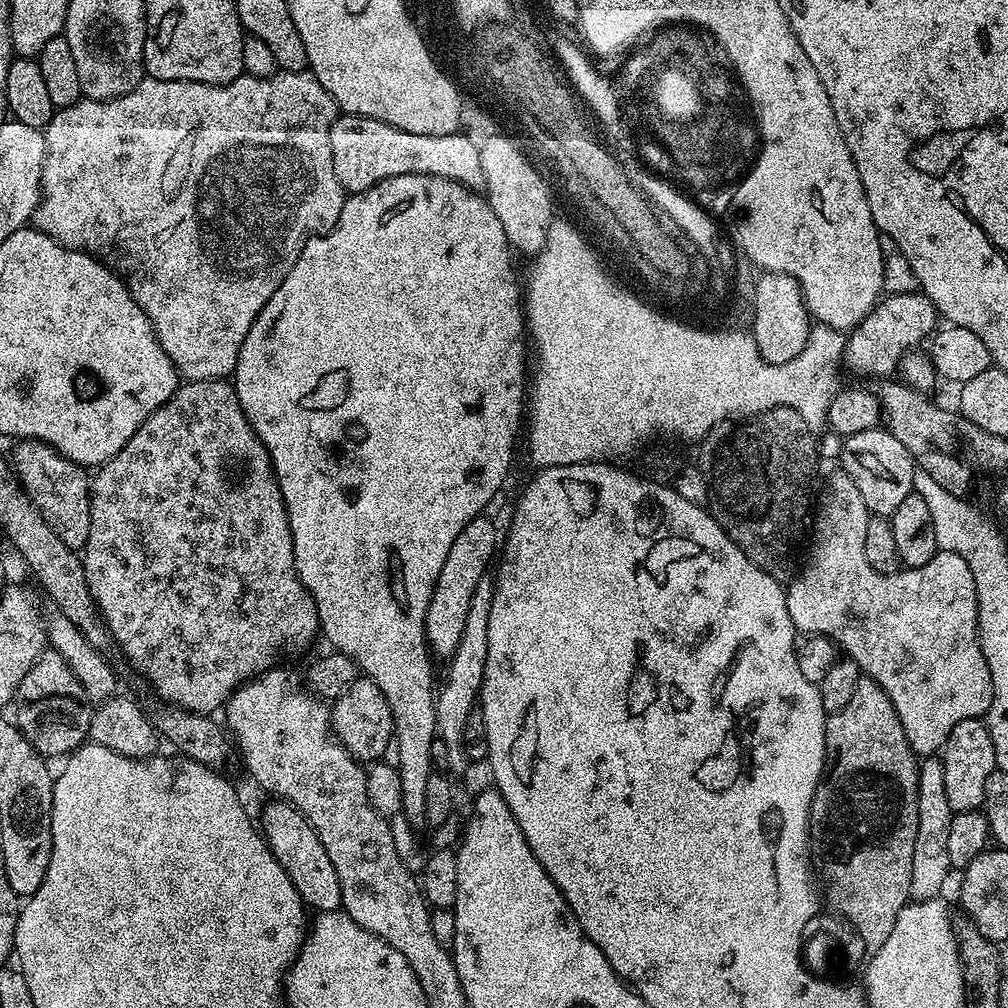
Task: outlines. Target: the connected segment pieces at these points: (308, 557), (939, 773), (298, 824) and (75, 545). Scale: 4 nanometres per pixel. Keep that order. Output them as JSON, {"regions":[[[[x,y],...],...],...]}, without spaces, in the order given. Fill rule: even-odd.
{"regions":[[[[402,174],[401,176],[388,176],[384,180],[379,180],[372,188],[365,192],[353,192],[347,197],[342,206],[342,212],[338,214],[338,222],[335,229],[326,233],[324,236],[313,236],[312,239],[304,243],[294,266],[286,274],[286,278],[270,294],[270,302],[266,302],[264,310],[258,314],[254,326],[250,326],[250,334],[246,336],[246,342],[242,342],[242,350],[238,354],[238,362],[234,373],[234,387],[236,396],[240,399],[240,408],[248,416],[250,426],[256,432],[256,437],[264,443],[268,451],[268,457],[272,459],[272,469],[276,475],[278,486],[282,490],[282,498],[286,506],[286,514],[290,522],[290,534],[294,542],[294,558],[296,559],[296,569],[300,575],[300,580],[306,586],[306,590],[316,600],[316,609],[320,619],[322,636],[332,643],[331,647],[338,652],[345,652],[355,660],[361,673],[367,679],[374,681],[382,690],[386,702],[392,711],[392,726],[394,729],[394,753],[396,752],[395,763],[398,765],[402,782],[402,815],[410,822],[410,826],[417,830],[423,829],[426,824],[426,782],[434,775],[430,750],[432,744],[438,738],[436,731],[436,697],[434,695],[434,684],[432,688],[432,660],[433,653],[430,651],[428,643],[428,629],[426,621],[428,619],[428,607],[432,601],[432,595],[436,589],[438,576],[442,574],[442,564],[446,562],[446,554],[450,554],[450,546],[454,546],[454,538],[462,534],[466,525],[478,515],[485,511],[484,507],[495,498],[500,492],[500,487],[504,484],[504,479],[508,476],[508,471],[512,468],[512,451],[516,448],[516,435],[522,432],[522,417],[526,412],[526,380],[522,376],[524,372],[524,340],[526,344],[526,312],[522,307],[522,292],[512,288],[512,282],[518,275],[517,269],[512,268],[509,259],[506,256],[506,232],[499,226],[494,226],[492,212],[487,212],[484,204],[474,202],[459,194],[452,186],[442,186],[432,176],[426,174]]],[[[939,755],[925,756],[919,761],[918,774],[918,838],[914,838],[912,863],[912,896],[917,900],[935,900],[941,895],[948,872],[953,871],[950,853],[946,850],[946,830],[950,830],[953,810],[946,798],[944,761]]],[[[276,798],[271,802],[273,804],[265,806],[260,820],[258,816],[258,824],[264,839],[268,842],[268,849],[286,870],[290,882],[294,882],[298,894],[309,909],[316,908],[317,913],[341,911],[342,886],[338,878],[338,870],[334,870],[334,862],[330,862],[330,854],[326,854],[326,846],[322,846],[322,838],[318,838],[312,823],[287,800]]],[[[17,439],[10,464],[30,502],[46,518],[50,530],[74,550],[83,549],[90,536],[90,476],[81,465],[41,440]]]]}

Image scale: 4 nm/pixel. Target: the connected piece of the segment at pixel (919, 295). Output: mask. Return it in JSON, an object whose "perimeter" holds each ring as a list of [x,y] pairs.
{"perimeter":[[[919,290],[885,295],[863,322],[847,333],[844,341],[843,367],[860,376],[888,378],[897,371],[901,357],[929,339],[938,327],[938,313],[934,302]]]}

